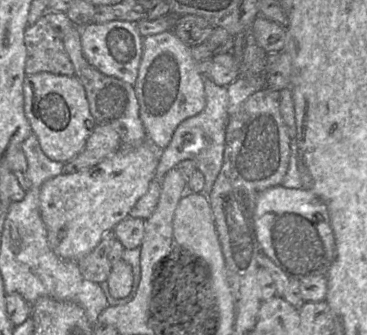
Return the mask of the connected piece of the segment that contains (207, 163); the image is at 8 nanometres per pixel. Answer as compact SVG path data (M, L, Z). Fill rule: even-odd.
M207 74L203 75L203 81L206 98L205 108L198 115L181 122L176 128L168 146L159 151L159 162L155 171L155 179L161 181L178 163L185 160L193 160L196 168L204 175L203 194L208 196L223 165L226 127L229 115L227 113L227 87L216 85Z

